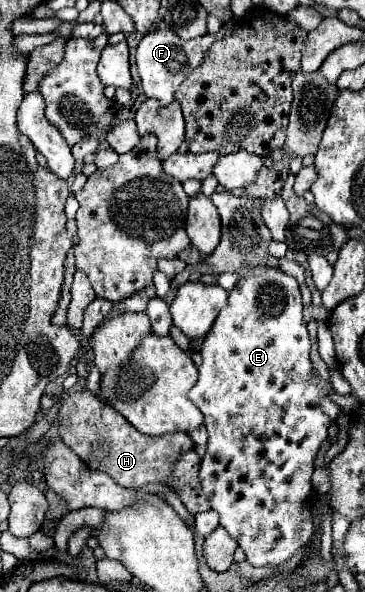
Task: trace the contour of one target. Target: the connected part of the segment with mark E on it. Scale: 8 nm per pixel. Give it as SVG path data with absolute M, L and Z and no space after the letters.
M266 269L260 275L254 277L246 277L246 279L238 279L236 287L230 291L228 295L228 305L220 311L218 319L214 321L212 329L208 331L204 343L202 343L202 365L200 365L200 377L196 381L196 385L190 389L190 401L200 409L200 413L204 415L204 427L208 429L208 449L206 455L200 463L200 483L202 483L202 491L208 497L212 509L220 515L220 525L230 533L230 537L244 549L246 553L246 561L254 567L266 567L266 565L282 565L286 563L292 553L296 549L300 549L302 545L306 545L312 535L314 535L314 523L310 517L310 509L308 509L308 501L312 497L312 471L314 471L314 459L316 453L322 445L322 441L326 441L328 437L328 425L316 425L316 419L320 417L322 423L322 409L320 409L320 399L326 397L330 391L324 385L324 381L320 379L320 375L316 373L312 361L310 361L310 337L308 337L308 329L306 323L302 319L302 299L300 299L300 289L298 289L298 281L286 273L282 273L280 269Z

